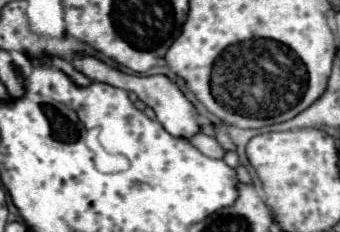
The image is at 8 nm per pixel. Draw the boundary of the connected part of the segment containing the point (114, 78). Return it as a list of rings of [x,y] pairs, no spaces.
[[[74,54],[72,56],[72,64],[76,66],[78,72],[82,72],[84,76],[88,76],[90,80],[100,80],[100,82],[108,82],[116,88],[124,88],[128,92],[136,92],[138,98],[142,102],[146,102],[154,112],[156,112],[156,118],[158,122],[172,134],[172,136],[178,136],[178,138],[186,138],[190,140],[194,134],[200,132],[200,126],[198,126],[198,120],[196,120],[196,110],[194,106],[186,100],[186,96],[180,92],[180,88],[170,82],[166,76],[162,74],[156,74],[156,76],[136,76],[136,74],[124,74],[108,64],[104,64],[102,60],[98,60],[96,56],[82,56],[82,54]]]

